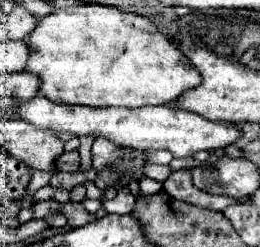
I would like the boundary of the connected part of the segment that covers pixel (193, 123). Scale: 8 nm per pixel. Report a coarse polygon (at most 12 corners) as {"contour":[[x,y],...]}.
{"contour":[[44,96],[16,118],[174,158],[240,132],[172,106],[90,108]]}

